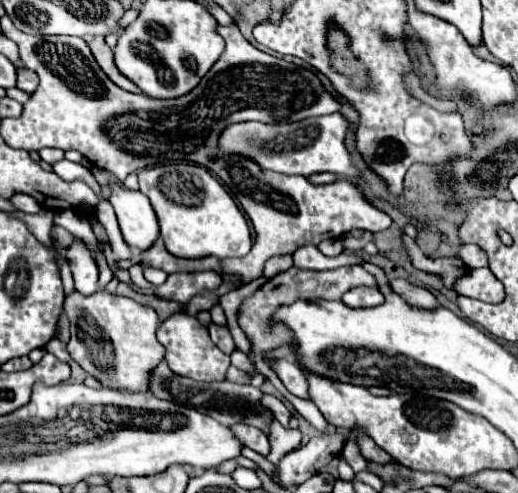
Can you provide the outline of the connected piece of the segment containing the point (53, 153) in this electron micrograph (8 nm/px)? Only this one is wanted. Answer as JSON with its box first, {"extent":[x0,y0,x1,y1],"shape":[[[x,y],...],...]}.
{"extent":[40,147,64,165],"shape":[[[46,147],[46,149],[40,149],[40,157],[42,157],[42,161],[46,161],[48,165],[54,165],[54,163],[58,163],[58,161],[64,159],[64,151],[62,151],[62,149]]]}

